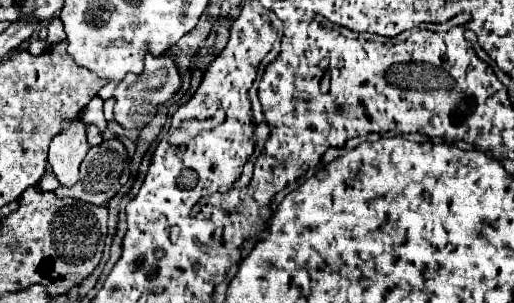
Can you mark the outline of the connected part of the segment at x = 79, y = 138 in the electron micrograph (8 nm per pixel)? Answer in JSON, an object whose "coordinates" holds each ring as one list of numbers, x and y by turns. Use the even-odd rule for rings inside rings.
{"coordinates":[[73,121,69,127,59,133,49,147,49,165,59,179,61,187,71,187,79,179,79,165,89,151,85,137,85,123]]}

